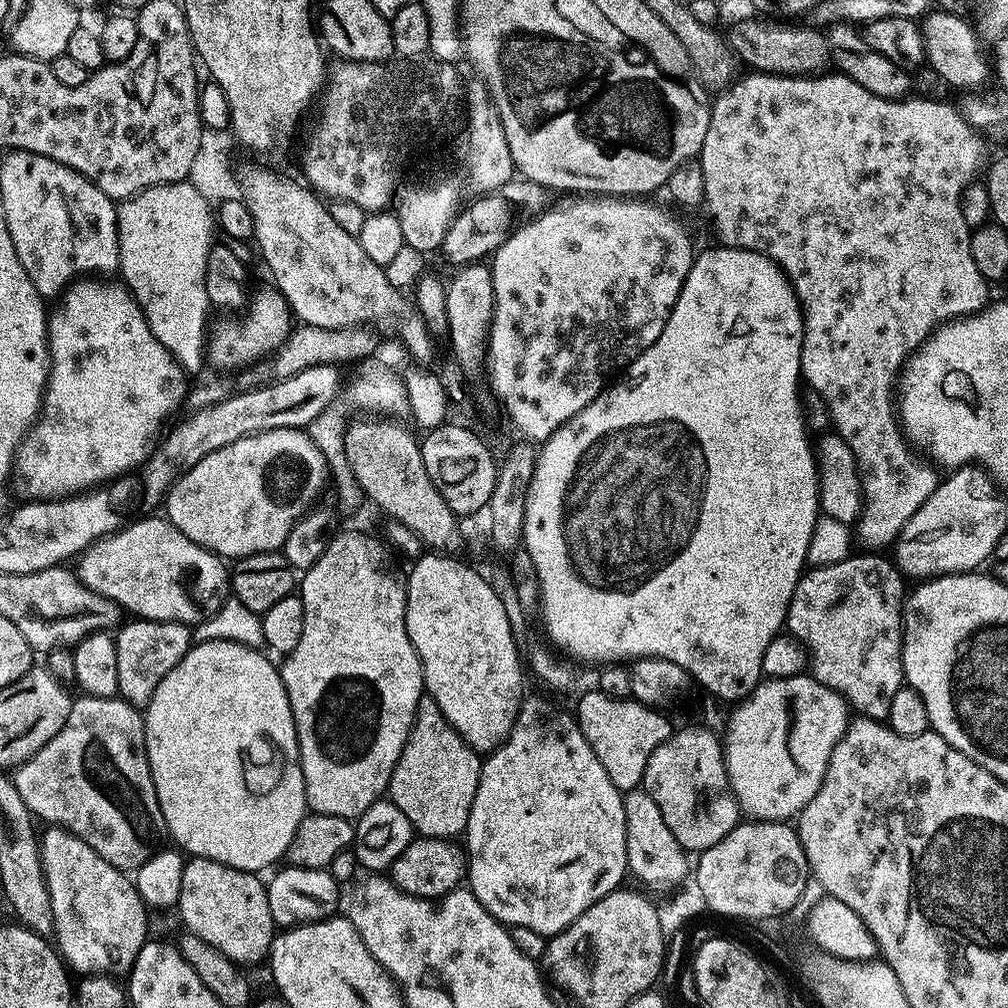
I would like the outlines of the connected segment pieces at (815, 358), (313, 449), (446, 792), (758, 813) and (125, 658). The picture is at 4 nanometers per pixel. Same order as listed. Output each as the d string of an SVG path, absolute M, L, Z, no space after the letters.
M748 74L745 80L739 79L733 83L723 94L715 97L712 104L712 121L706 130L706 142L702 142L702 150L700 151L698 162L702 166L702 178L706 178L706 190L704 191L704 204L708 212L712 215L712 224L716 227L716 232L720 235L719 243L726 248L745 248L751 252L763 252L768 255L776 265L788 276L789 280L794 282L796 296L800 299L800 306L804 310L804 341L802 342L802 354L800 355L800 374L806 381L807 387L816 391L824 403L825 408L829 414L831 427L834 429L836 435L843 438L846 446L850 446L850 450L856 459L856 468L860 472L860 494L862 497L862 507L860 509L860 518L854 525L855 539L860 542L864 550L884 550L887 546L895 545L896 537L899 536L900 531L906 526L906 522L910 522L910 518L914 518L914 514L922 506L922 502L926 502L926 498L930 498L930 494L934 494L936 485L938 483L938 475L929 463L923 462L919 464L914 457L911 456L909 445L906 443L905 437L901 435L902 429L898 423L897 413L894 411L894 385L898 380L898 373L903 369L904 361L920 347L921 344L930 336L933 330L940 327L941 324L957 319L961 316L970 316L973 312L979 312L981 308L989 303L988 288L990 288L989 281L985 280L984 275L978 270L978 266L974 266L974 258L970 254L970 238L972 237L970 229L966 226L966 218L962 218L962 210L960 209L960 195L964 192L964 187L973 181L976 172L976 167L980 164L980 148L976 145L974 137L974 129L970 127L967 122L959 114L955 107L952 108L948 104L943 104L940 100L911 100L912 98L905 98L903 100L887 100L886 98L878 98L878 94L870 94L870 90L858 86L858 82L854 82L850 77L843 74L835 74L836 76L828 76L829 74L817 74L815 76L777 76L775 74Z
M278 428L272 429L269 432L254 433L252 436L238 438L236 442L231 442L229 445L222 446L221 449L214 450L213 453L207 454L200 462L188 473L184 474L176 481L174 485L167 491L166 519L175 526L178 530L182 530L182 534L186 534L186 538L190 538L190 542L194 542L198 546L202 546L208 552L214 552L221 558L239 558L241 556L253 556L254 554L262 554L263 552L275 552L283 549L284 543L291 530L306 513L311 509L311 504L320 496L320 487L323 486L324 480L316 472L327 473L329 471L328 463L324 461L322 450L313 442L312 437L307 431L299 428Z
M427 694L421 696L421 700L419 697L415 701L416 717L386 792L421 837L456 838L468 827L474 794L478 794L482 760L444 717L436 699Z
M811 675L786 678L764 678L755 690L735 705L728 720L728 733L723 733L724 765L728 771L728 785L737 809L749 821L770 820L788 822L799 817L810 798L818 794L830 762L830 754L850 723L849 705L844 697L819 684Z
M132 618L129 621L129 624L125 623L114 636L118 650L118 696L119 699L125 700L128 704L143 709L150 702L154 690L158 690L158 682L162 682L162 678L166 678L166 674L170 674L170 670L174 670L174 666L178 666L178 662L192 647L192 628L173 620Z

